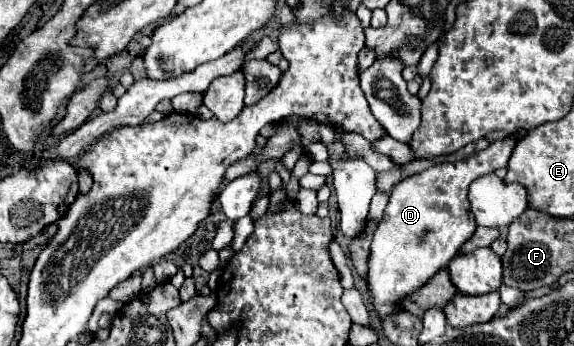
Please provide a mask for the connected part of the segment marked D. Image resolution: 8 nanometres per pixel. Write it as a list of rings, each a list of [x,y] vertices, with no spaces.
[[[514,137],[494,141],[488,149],[468,159],[434,165],[394,185],[384,217],[374,231],[368,257],[368,295],[380,319],[404,311],[402,299],[426,285],[438,269],[446,267],[458,255],[462,243],[474,235],[476,221],[468,205],[468,187],[474,179],[506,167],[514,143]]]

